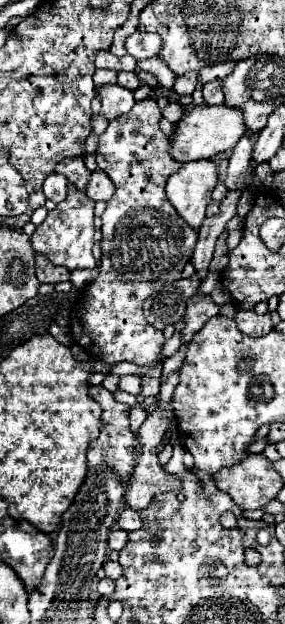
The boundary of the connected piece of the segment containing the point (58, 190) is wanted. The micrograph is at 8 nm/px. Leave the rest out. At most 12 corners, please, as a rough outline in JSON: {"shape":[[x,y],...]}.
{"shape":[[49,174],[43,192],[53,202],[67,196],[67,180],[61,174]]}

